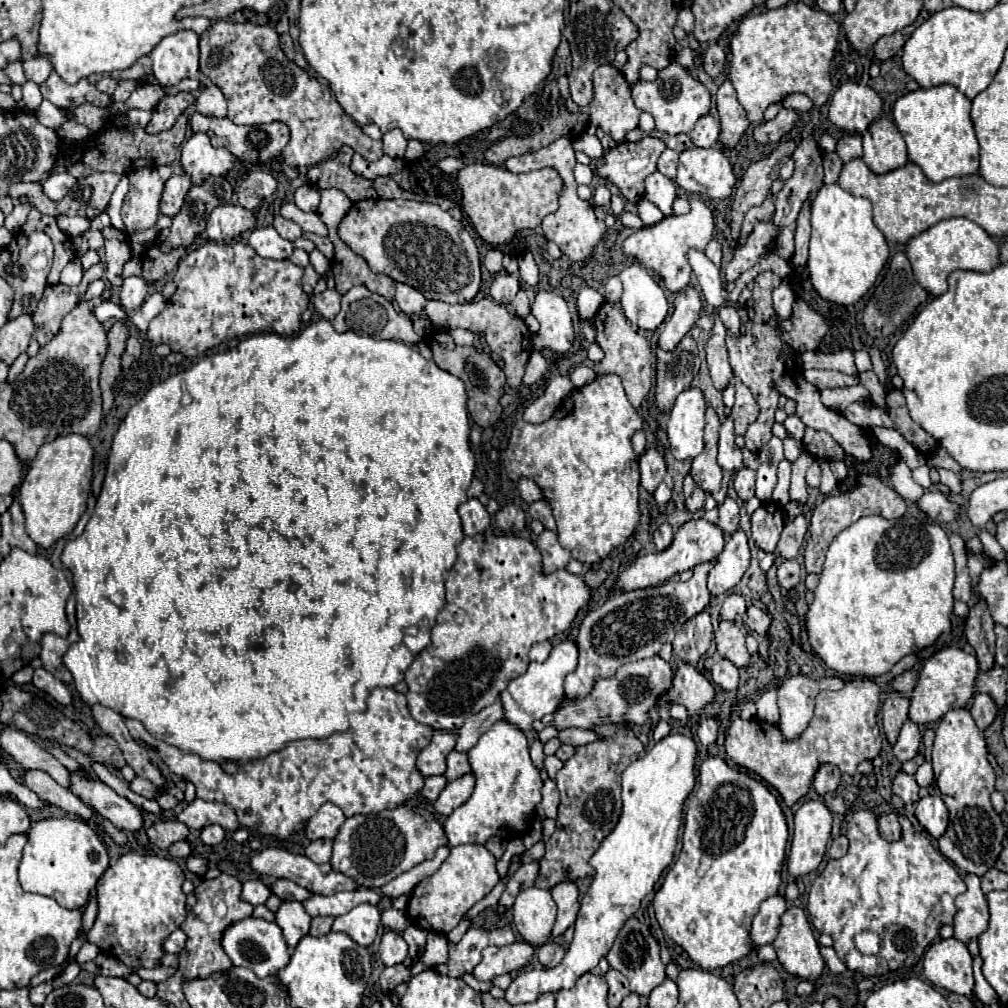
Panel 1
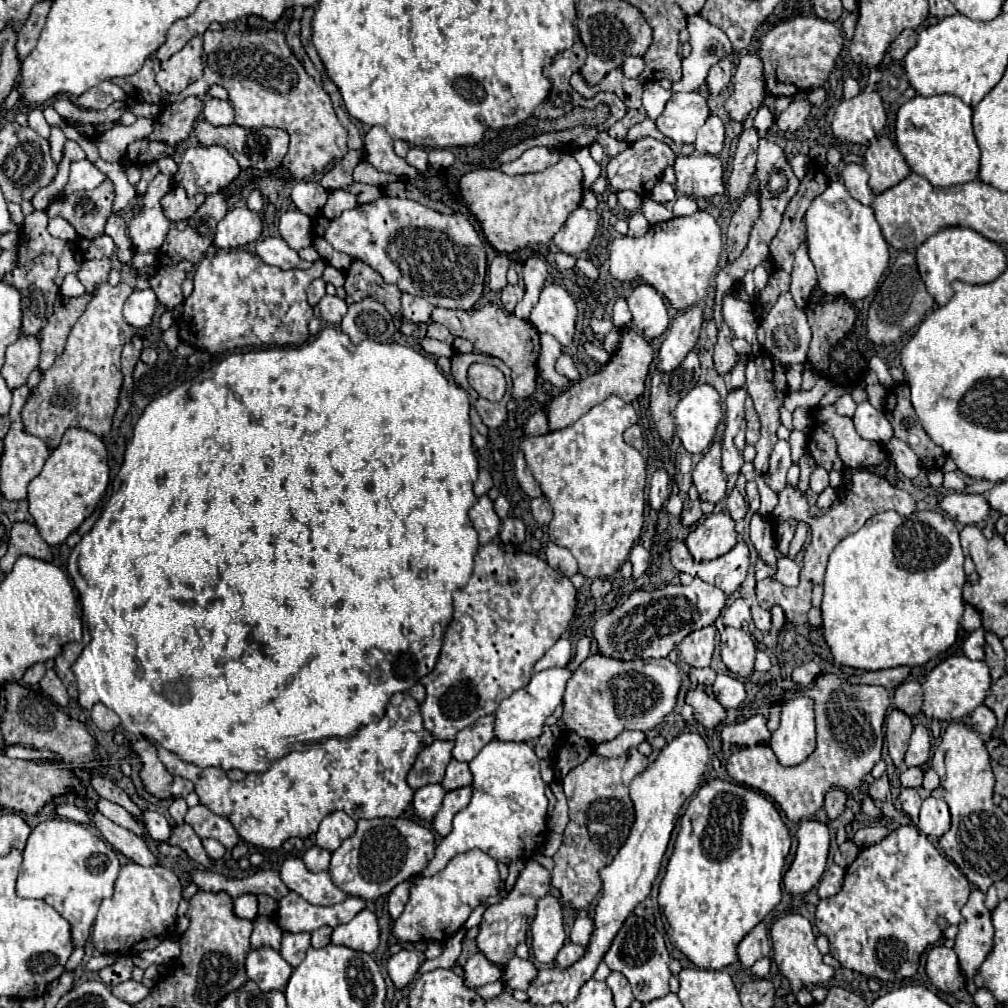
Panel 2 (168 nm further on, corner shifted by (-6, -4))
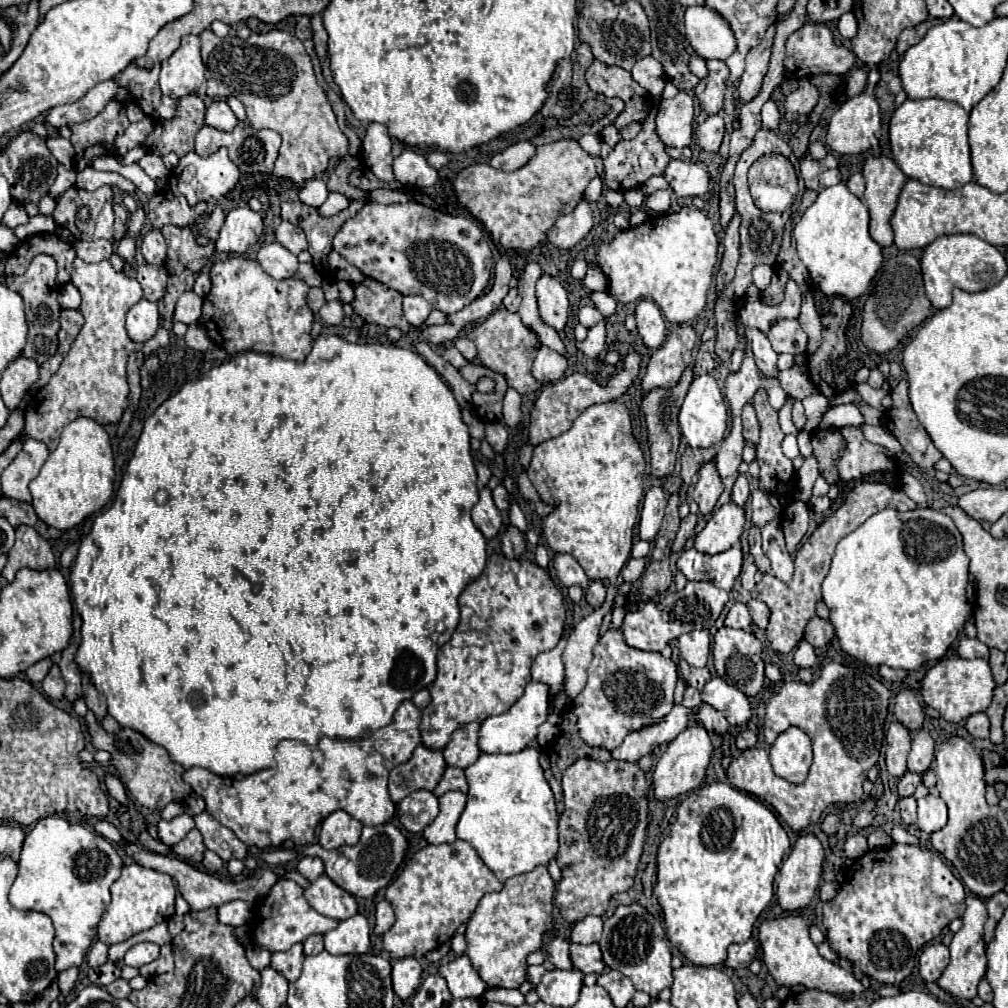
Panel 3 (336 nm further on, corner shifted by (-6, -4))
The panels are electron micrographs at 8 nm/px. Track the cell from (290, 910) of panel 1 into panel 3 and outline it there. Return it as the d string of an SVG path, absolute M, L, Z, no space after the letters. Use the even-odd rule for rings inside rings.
M298 942L286 952L274 952L270 966L274 966L280 974L284 974L288 982L294 982L302 972L302 964L304 964L304 952L302 944Z

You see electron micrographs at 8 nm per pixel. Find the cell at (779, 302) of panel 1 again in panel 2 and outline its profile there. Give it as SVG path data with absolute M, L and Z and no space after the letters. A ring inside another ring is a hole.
M790 292L772 306L760 328L766 334L764 348L782 364L804 364L810 344L810 324L804 310L796 308Z

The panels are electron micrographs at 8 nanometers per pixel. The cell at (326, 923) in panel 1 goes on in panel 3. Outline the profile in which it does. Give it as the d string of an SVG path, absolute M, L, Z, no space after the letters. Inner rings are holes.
M312 934L304 940L304 954L320 954L324 950L324 936L322 934Z

